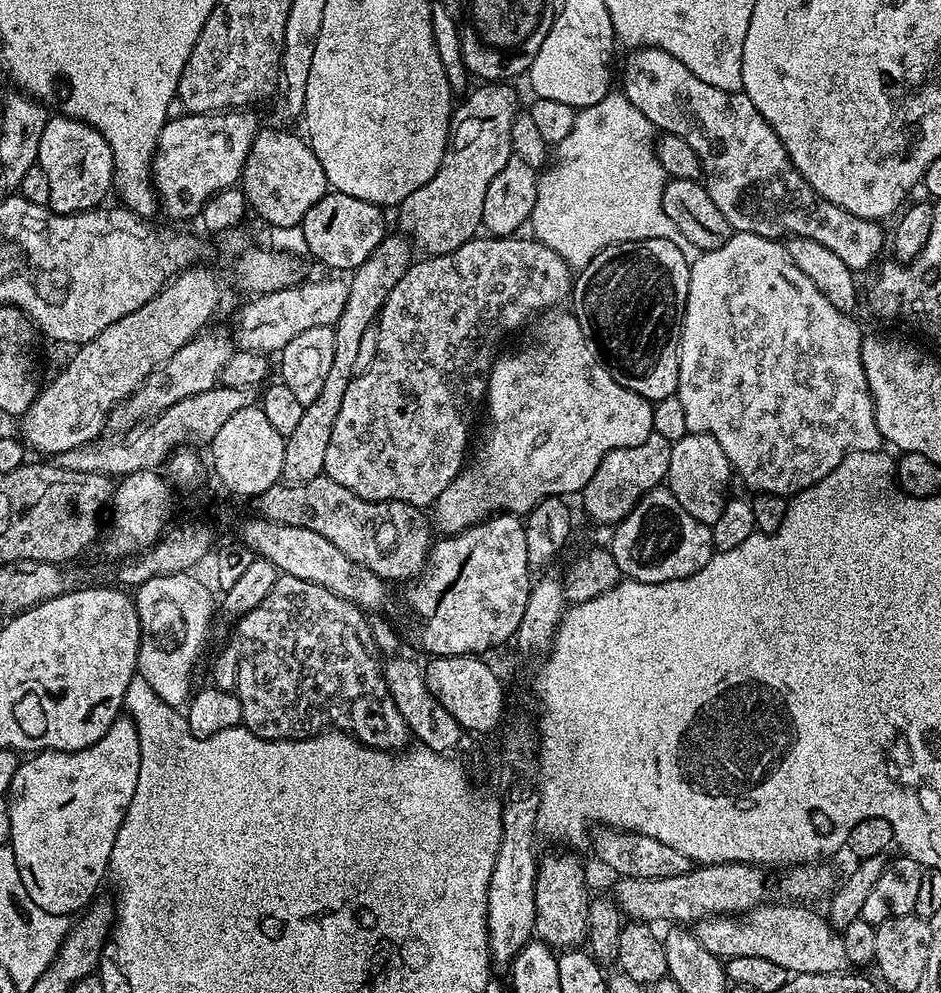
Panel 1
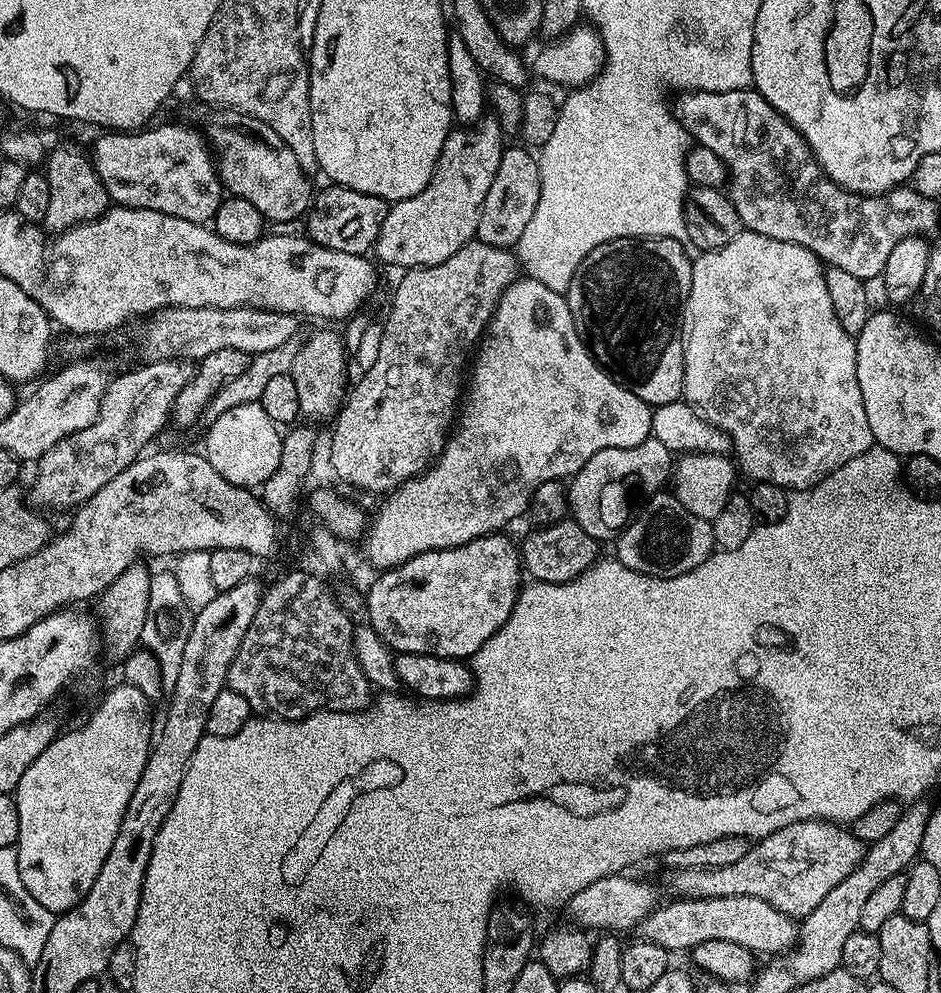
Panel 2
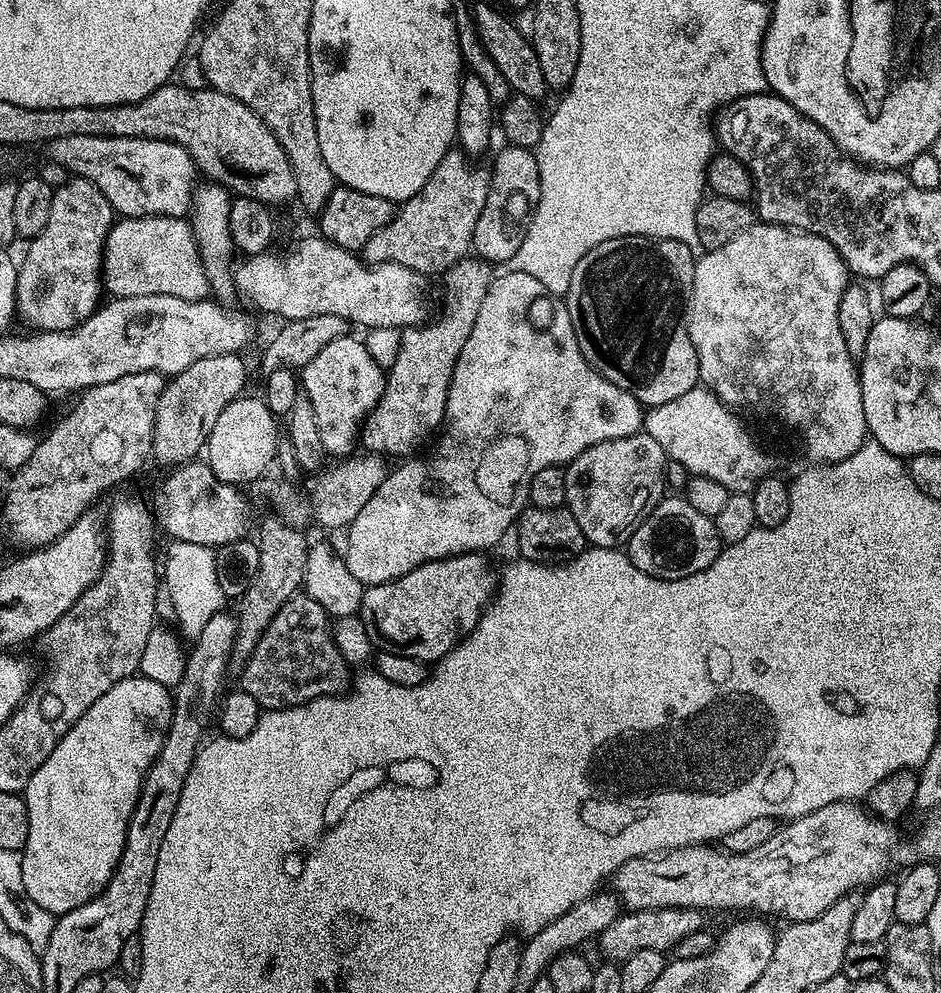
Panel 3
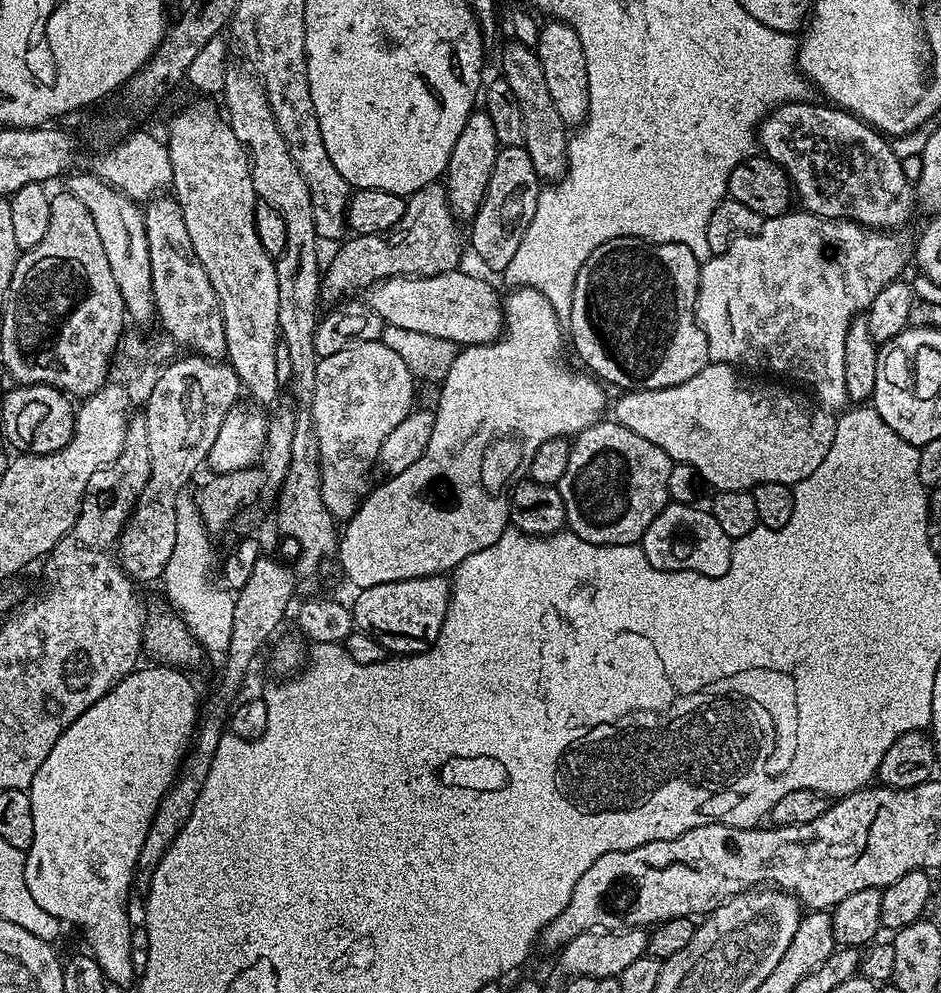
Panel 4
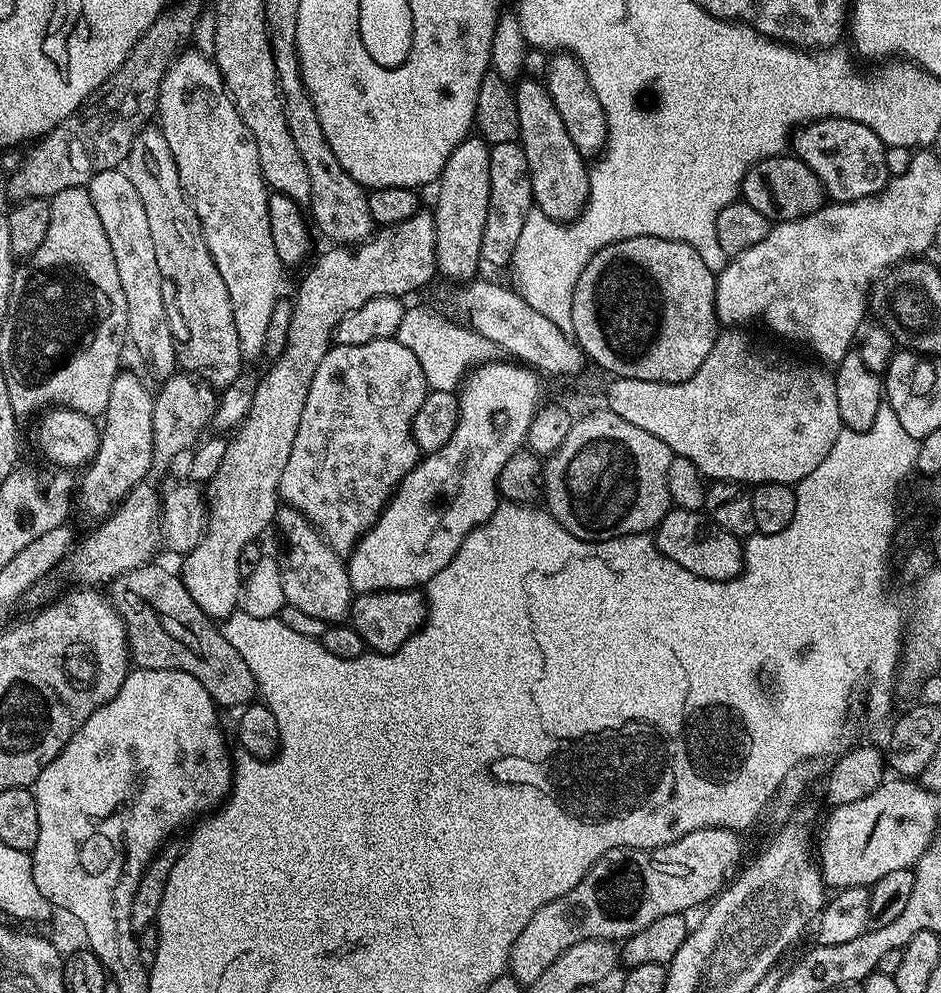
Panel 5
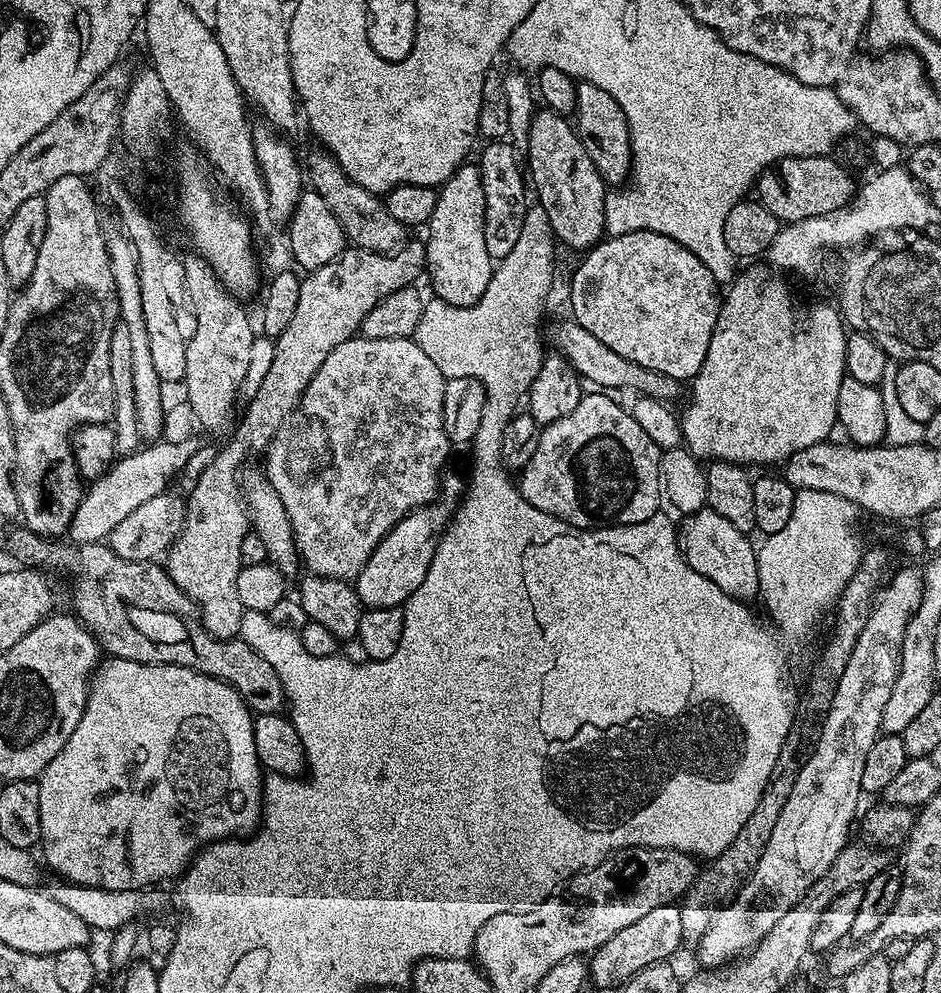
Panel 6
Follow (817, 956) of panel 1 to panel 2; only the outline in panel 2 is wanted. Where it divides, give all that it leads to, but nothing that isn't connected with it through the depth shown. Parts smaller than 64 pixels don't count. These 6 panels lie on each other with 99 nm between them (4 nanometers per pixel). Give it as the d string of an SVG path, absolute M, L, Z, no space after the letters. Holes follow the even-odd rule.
M735 896L705 900L676 898L673 901L673 904L658 906L638 926L639 939L662 946L670 954L687 953L698 942L714 942L719 938L722 942L738 942L738 946L746 946L754 954L771 958L787 952L798 940L797 921L762 898Z

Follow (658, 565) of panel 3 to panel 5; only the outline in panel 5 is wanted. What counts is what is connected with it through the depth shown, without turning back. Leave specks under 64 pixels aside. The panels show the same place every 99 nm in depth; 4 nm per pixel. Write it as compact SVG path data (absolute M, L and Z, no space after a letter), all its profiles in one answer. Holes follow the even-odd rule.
M673 507L662 518L660 525L654 529L656 548L666 558L678 562L690 574L701 576L707 580L732 580L740 575L740 569L744 566L744 550L741 541L734 534L722 530L722 526L715 524L703 511L692 511L690 509Z

